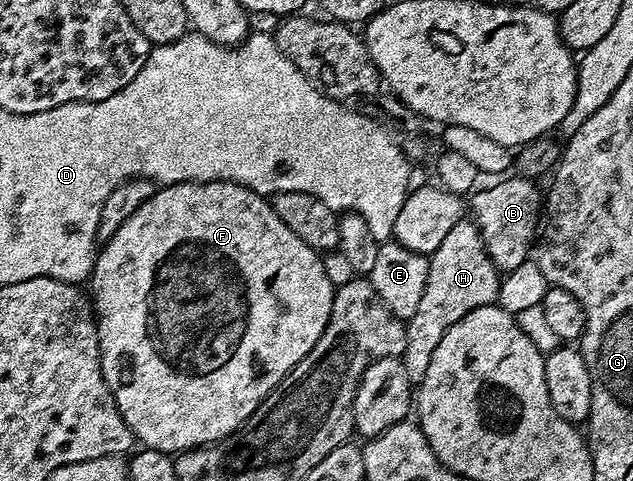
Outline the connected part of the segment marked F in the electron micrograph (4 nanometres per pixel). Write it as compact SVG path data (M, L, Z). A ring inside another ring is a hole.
M170 183L161 186L146 200L109 239L99 248L94 259L90 284L96 290L94 314L100 334L100 364L106 385L112 391L114 401L137 440L144 447L159 451L179 453L196 447L207 447L234 433L258 409L258 405L280 384L282 377L314 349L314 341L323 333L332 312L334 282L328 276L319 254L306 241L294 237L290 229L274 213L271 202L265 196L254 193L237 183Z

